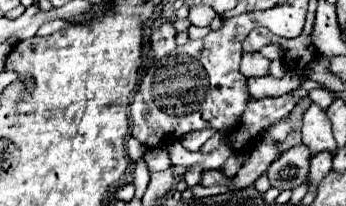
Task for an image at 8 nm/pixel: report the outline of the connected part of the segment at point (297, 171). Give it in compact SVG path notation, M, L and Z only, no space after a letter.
M303 144L281 154L281 158L277 158L267 170L267 178L271 186L277 190L293 190L299 184L303 184L307 176L309 176L309 150Z

